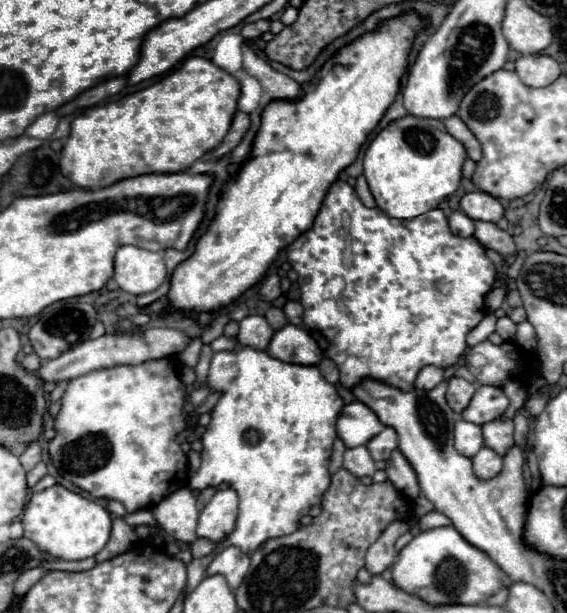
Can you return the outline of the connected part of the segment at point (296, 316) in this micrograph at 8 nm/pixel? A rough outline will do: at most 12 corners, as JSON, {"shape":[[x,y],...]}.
{"shape":[[286,300],[284,314],[290,324],[301,326],[304,308],[298,300]]}

